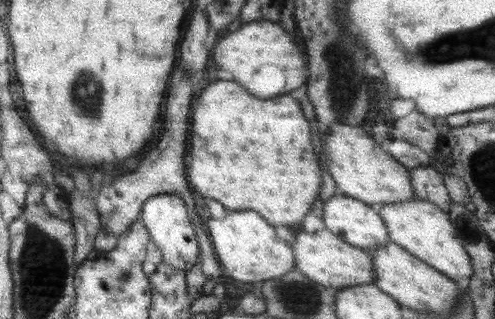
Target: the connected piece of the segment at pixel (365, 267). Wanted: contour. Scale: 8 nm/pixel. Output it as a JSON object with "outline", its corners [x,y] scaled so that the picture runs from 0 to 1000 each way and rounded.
{"outline":[[[646,715],[638,734],[602,727],[594,734],[594,746],[598,759],[590,771],[598,777],[598,828],[602,828],[598,840],[614,853],[626,878],[634,878],[642,897],[695,909],[695,903],[719,903],[756,884],[760,846],[752,803],[739,784],[703,765],[695,746],[671,734],[667,721]]]}

